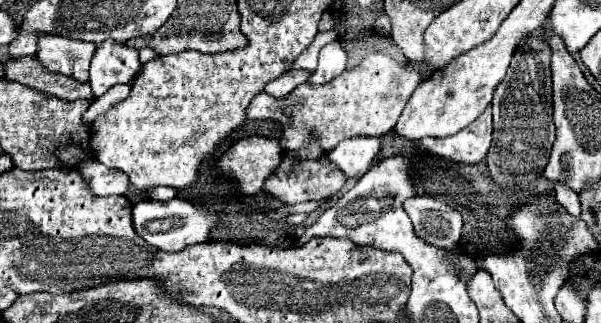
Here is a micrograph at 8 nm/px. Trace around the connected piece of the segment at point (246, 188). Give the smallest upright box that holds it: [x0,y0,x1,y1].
[216,137,282,195]

